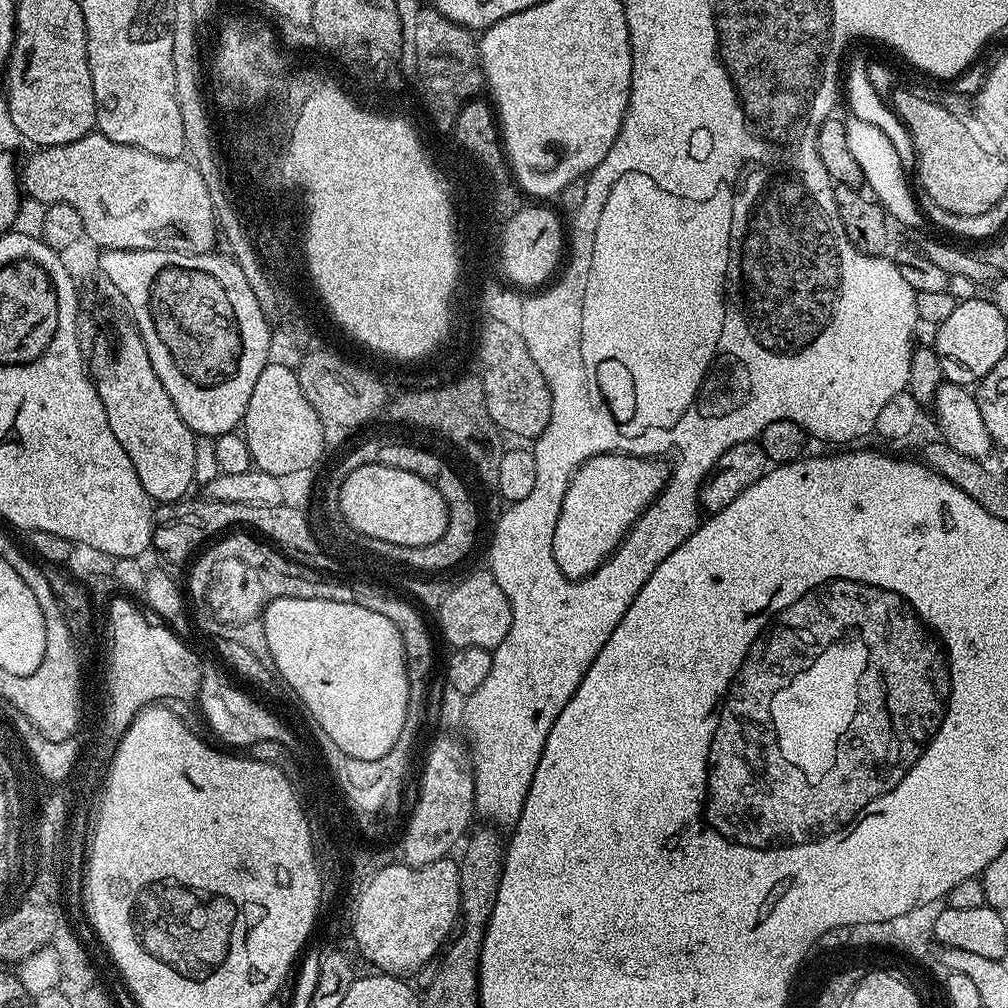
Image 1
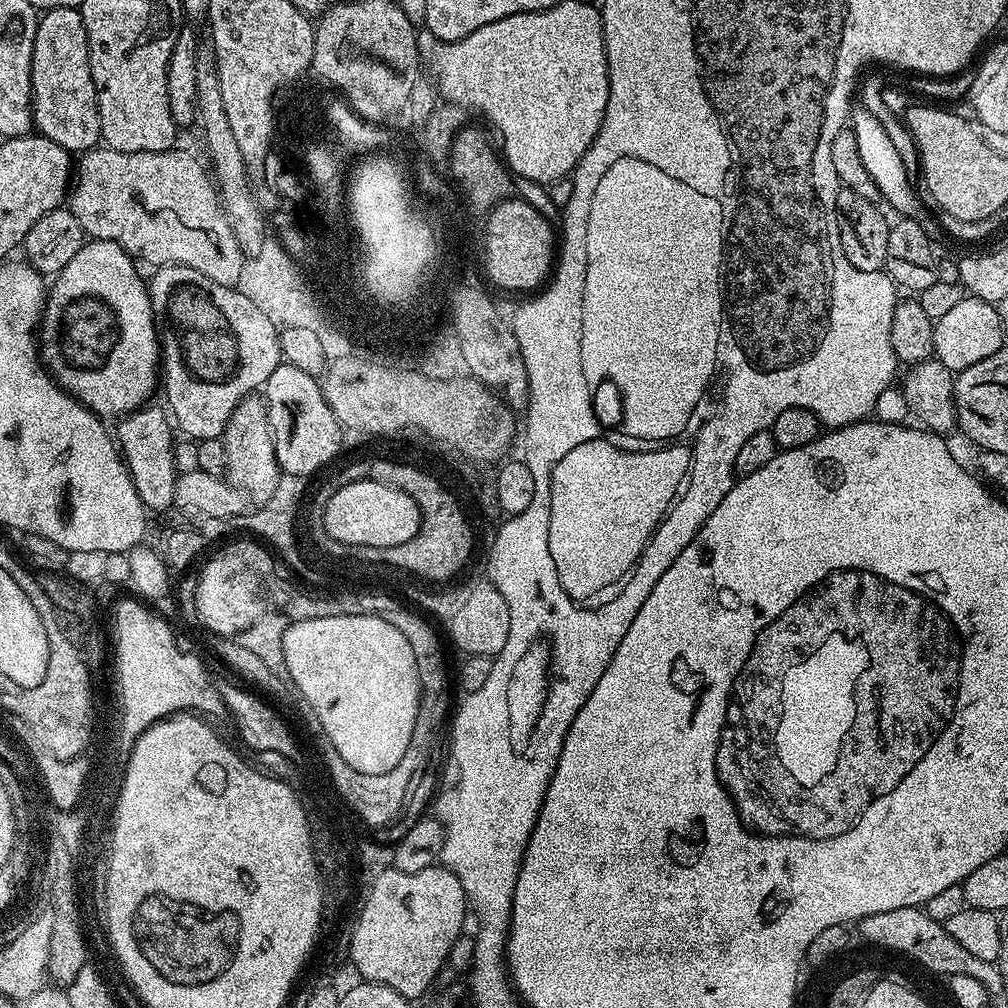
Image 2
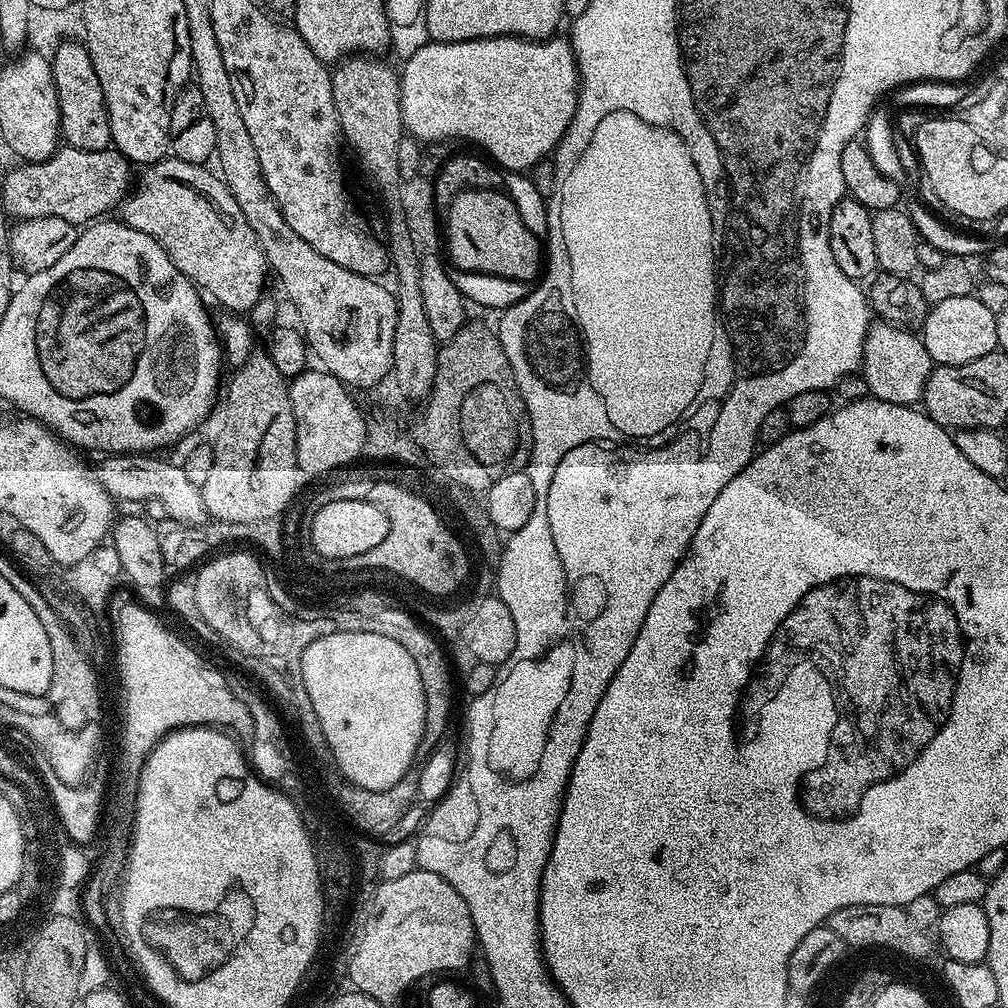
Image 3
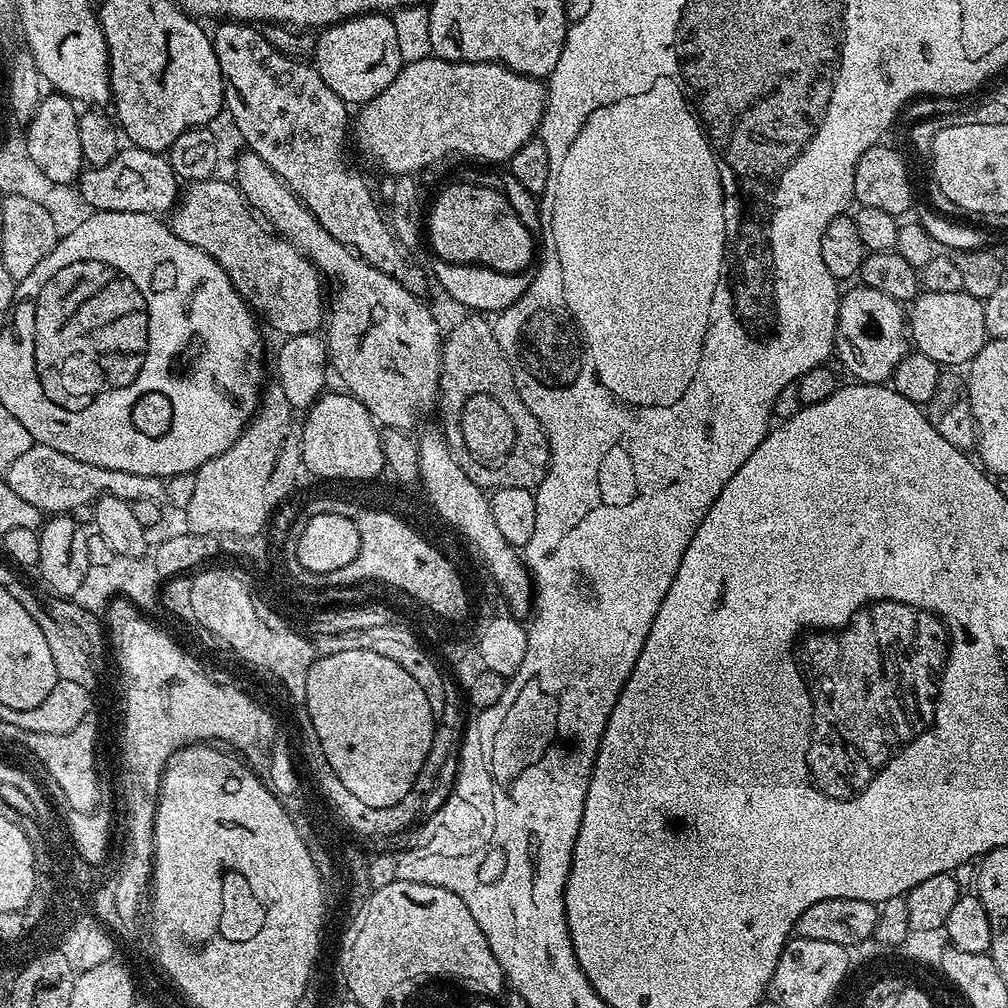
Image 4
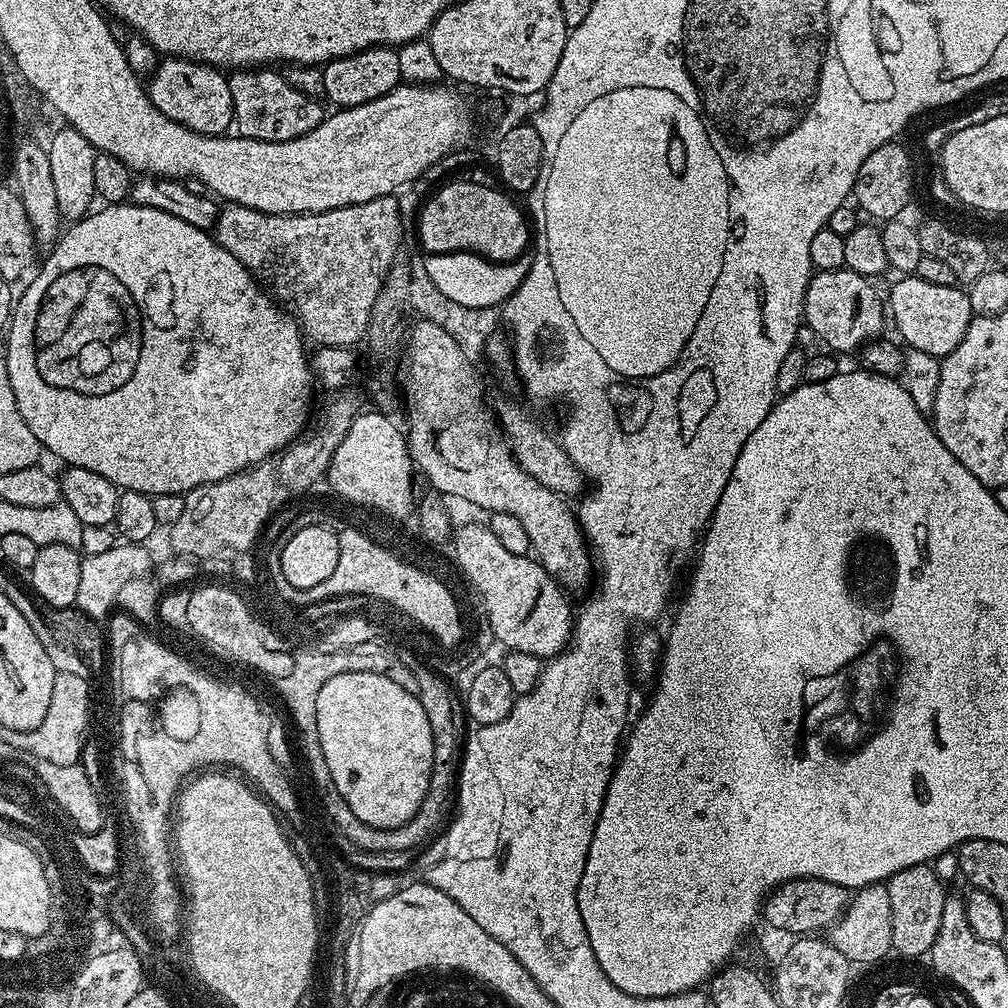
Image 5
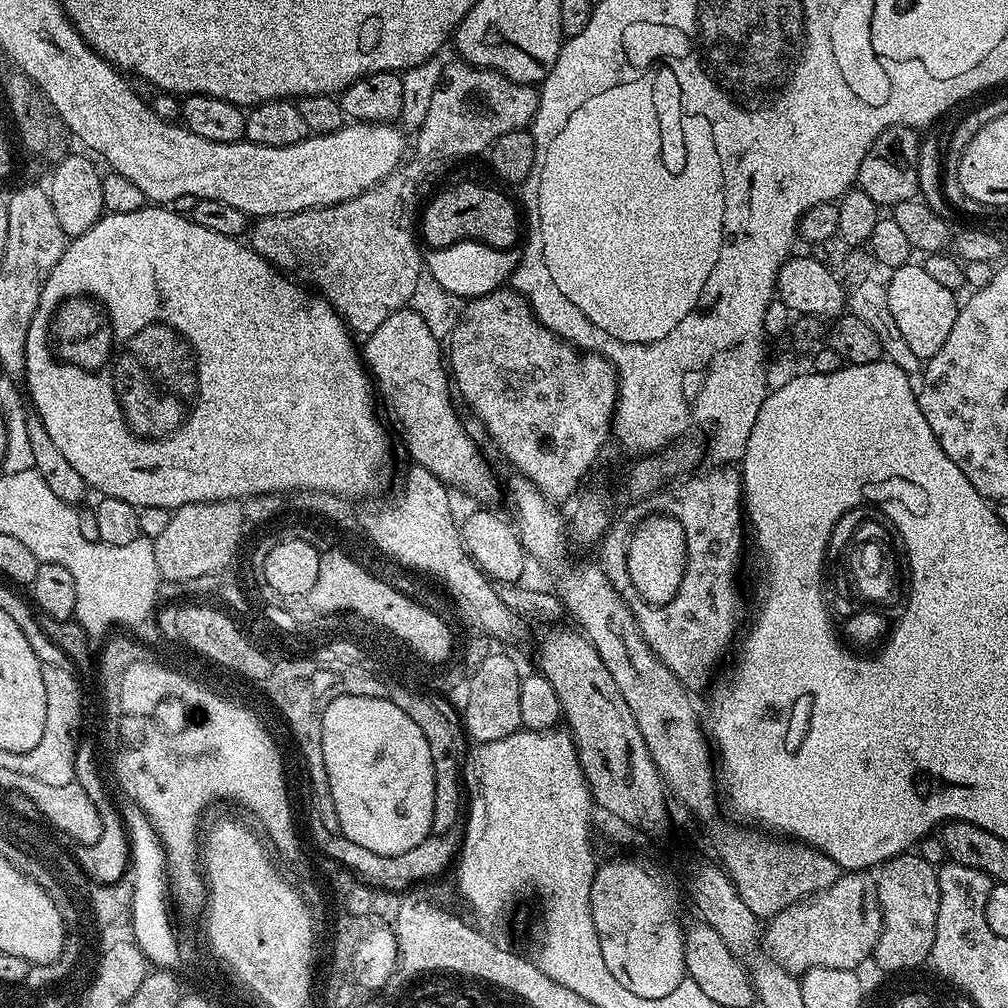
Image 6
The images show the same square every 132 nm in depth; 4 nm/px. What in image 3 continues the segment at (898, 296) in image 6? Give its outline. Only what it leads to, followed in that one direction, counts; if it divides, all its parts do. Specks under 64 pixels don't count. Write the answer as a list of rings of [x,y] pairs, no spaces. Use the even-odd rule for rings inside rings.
[[[976,294],[931,305],[922,325],[922,339],[933,365],[962,366],[966,362],[974,362],[974,358],[982,358],[997,351],[996,315],[982,306]]]

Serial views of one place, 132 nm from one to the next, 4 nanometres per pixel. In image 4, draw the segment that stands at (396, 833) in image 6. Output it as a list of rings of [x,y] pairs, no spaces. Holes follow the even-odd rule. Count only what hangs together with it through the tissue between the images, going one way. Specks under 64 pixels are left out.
[[[366,647],[313,659],[306,678],[305,704],[328,767],[341,780],[341,789],[345,793],[348,791],[353,801],[366,806],[394,806],[406,798],[431,750],[434,717],[422,686],[418,686],[398,662],[374,654]]]

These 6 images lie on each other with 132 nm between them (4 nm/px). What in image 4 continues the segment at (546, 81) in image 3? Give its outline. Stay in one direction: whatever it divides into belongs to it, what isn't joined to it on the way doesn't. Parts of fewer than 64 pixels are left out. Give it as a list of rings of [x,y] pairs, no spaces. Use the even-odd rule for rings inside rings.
[[[431,55],[418,62],[410,62],[400,69],[398,78],[378,94],[369,104],[363,105],[360,112],[354,116],[354,144],[360,147],[360,152],[364,156],[369,156],[378,167],[384,172],[392,172],[393,177],[416,174],[426,167],[440,162],[443,156],[448,156],[451,152],[457,152],[460,156],[473,156],[476,160],[502,160],[508,162],[514,153],[520,150],[524,143],[533,139],[537,135],[540,127],[540,119],[544,116],[544,101],[546,99],[546,88],[535,76],[523,76],[514,70],[510,70],[501,64],[487,64],[486,62],[454,62],[453,60],[439,60]]]

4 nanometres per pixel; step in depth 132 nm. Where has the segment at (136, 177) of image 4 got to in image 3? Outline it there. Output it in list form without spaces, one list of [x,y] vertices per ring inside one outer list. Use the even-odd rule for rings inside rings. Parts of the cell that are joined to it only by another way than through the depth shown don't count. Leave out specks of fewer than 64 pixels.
[[[61,146],[45,160],[20,162],[9,167],[4,176],[3,211],[13,221],[30,218],[66,218],[77,226],[95,222],[111,210],[119,209],[134,184],[133,165],[111,147],[78,150]]]

